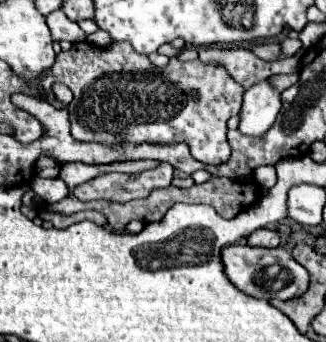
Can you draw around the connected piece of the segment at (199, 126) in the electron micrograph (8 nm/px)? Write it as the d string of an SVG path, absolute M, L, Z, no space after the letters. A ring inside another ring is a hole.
M82 41L82 43L72 45L72 49L62 51L62 53L56 55L54 69L50 69L50 73L46 73L46 77L42 77L42 87L44 87L46 91L52 91L52 85L54 85L54 83L62 83L62 85L66 85L66 87L74 93L74 99L72 99L68 111L70 111L70 123L72 123L72 137L78 139L78 141L102 143L102 145L110 145L110 147L118 147L118 145L122 145L122 143L134 143L134 145L140 145L140 143L152 143L152 145L176 145L176 143L186 143L186 145L190 147L190 153L192 153L194 159L198 159L198 161L202 161L202 163L210 163L210 165L220 165L220 163L228 161L228 157L230 157L230 145L228 145L228 141L226 141L226 131L228 131L228 129L226 129L226 121L228 121L232 115L238 115L240 105L242 105L242 93L244 93L244 89L242 89L242 87L228 75L228 71L226 71L224 67L220 67L220 65L202 63L200 59L194 59L194 61L184 63L184 61L180 61L178 57L172 57L166 67L158 69L158 67L154 67L154 65L150 63L150 59L148 59L146 55L136 53L136 51L132 49L132 45L114 43L112 47L102 49L102 47L96 47L96 45L88 43L88 41ZM190 89L198 91L198 99L196 99L196 101L190 97Z

